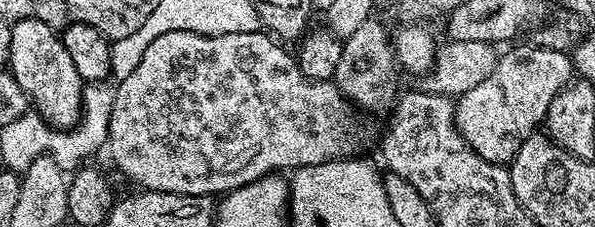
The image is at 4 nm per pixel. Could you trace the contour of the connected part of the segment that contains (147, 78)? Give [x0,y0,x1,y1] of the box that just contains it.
[108,31,370,195]

